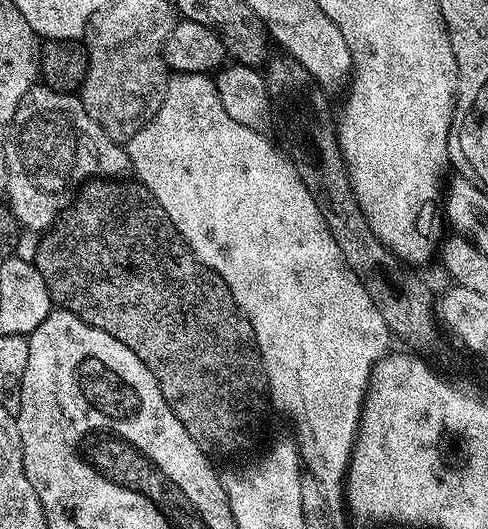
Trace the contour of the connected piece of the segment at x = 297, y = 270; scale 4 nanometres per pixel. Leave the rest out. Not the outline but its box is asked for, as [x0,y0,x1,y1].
[127,73,390,512]

